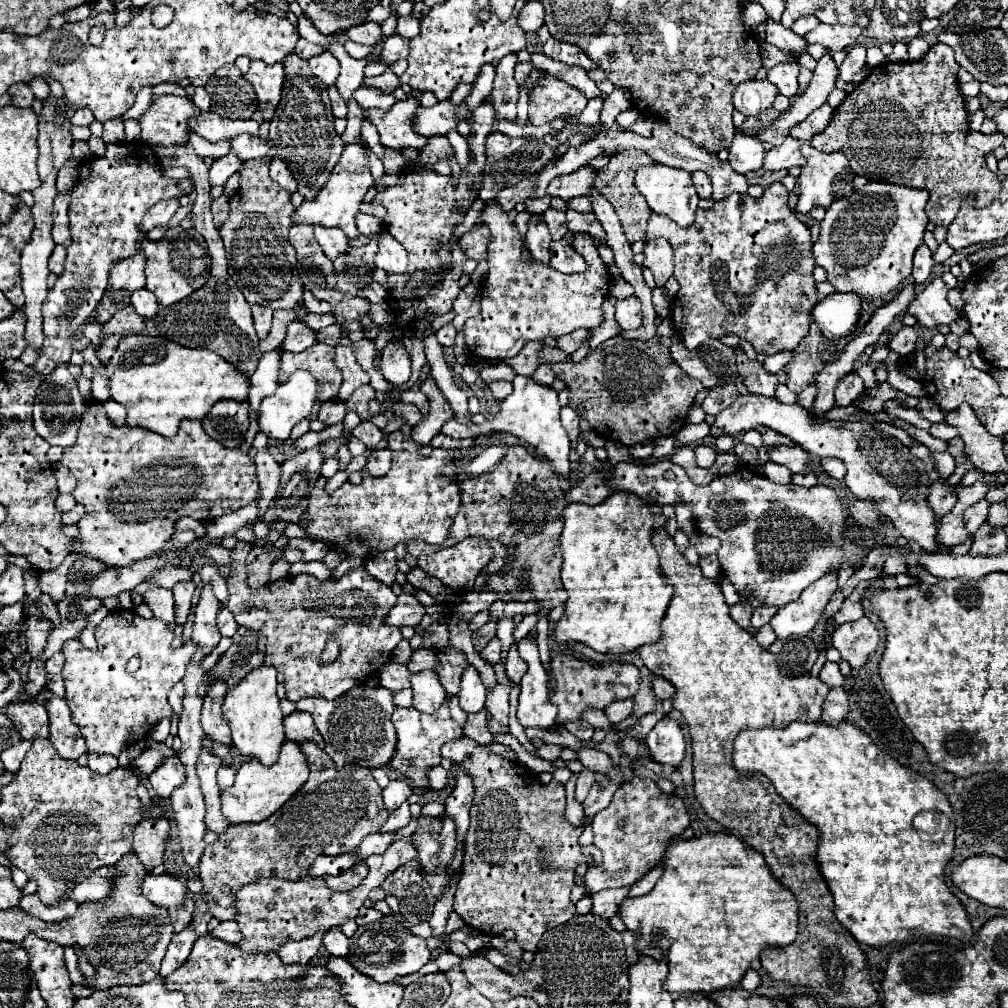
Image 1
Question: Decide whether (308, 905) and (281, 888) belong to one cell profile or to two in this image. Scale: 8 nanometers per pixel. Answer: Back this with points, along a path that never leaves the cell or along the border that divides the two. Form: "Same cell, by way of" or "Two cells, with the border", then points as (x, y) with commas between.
Same cell, by way of (296, 892)

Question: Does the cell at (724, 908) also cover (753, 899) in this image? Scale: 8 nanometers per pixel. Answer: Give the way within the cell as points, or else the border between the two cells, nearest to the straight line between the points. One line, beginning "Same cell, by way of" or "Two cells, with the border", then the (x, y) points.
Same cell, by way of (739, 905)

